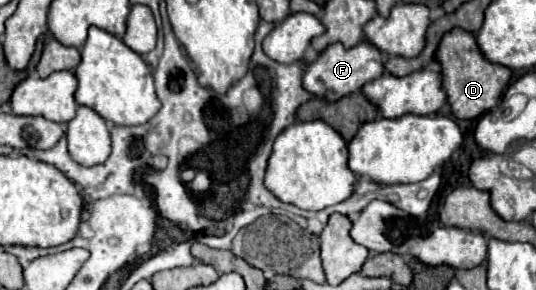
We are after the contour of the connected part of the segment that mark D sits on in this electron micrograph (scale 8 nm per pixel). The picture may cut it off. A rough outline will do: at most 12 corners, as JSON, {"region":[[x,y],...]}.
{"region":[[464,29],[434,59],[454,117],[476,119],[500,101],[510,69],[486,61]]}

